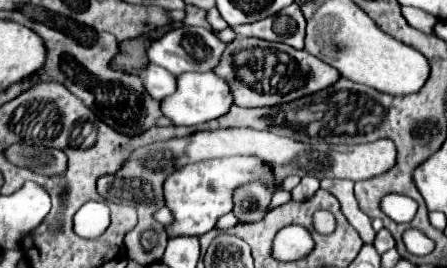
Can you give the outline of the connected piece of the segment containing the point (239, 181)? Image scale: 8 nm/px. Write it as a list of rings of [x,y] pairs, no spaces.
[[[223,157],[197,161],[193,165],[185,165],[175,169],[163,183],[165,205],[173,213],[173,223],[165,227],[167,237],[193,235],[201,237],[209,229],[215,227],[217,219],[227,215],[233,209],[233,193],[235,189],[249,185],[253,181],[261,181],[267,187],[273,183],[273,175],[269,165],[265,165],[259,157]]]

